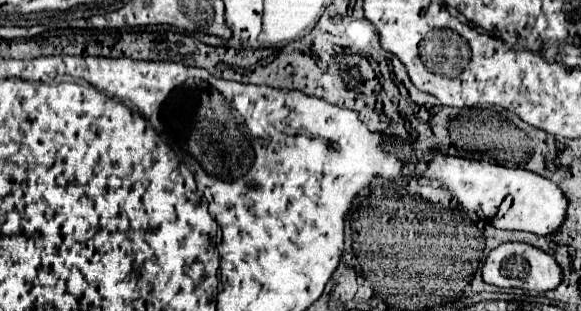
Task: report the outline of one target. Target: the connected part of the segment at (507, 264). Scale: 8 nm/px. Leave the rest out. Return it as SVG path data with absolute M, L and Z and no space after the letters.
M503 243L493 249L483 265L483 279L485 283L497 287L519 287L525 291L551 291L557 289L563 281L563 269L555 261L551 253L545 253L529 243Z

